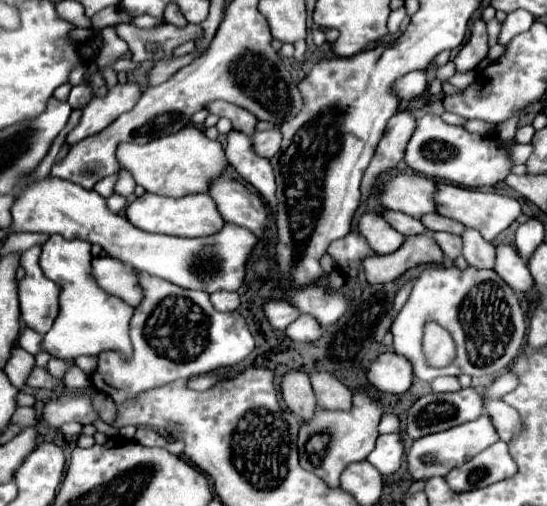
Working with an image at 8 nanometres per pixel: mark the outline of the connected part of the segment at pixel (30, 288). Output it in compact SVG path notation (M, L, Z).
M33 247L21 255L25 276L19 281L19 303L23 323L45 335L59 315L61 287L39 269L39 253L41 247Z

